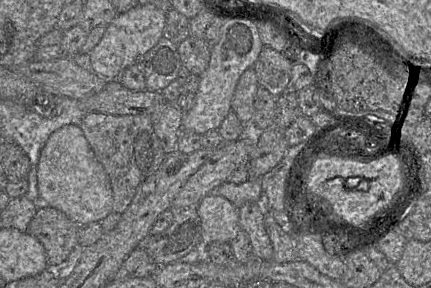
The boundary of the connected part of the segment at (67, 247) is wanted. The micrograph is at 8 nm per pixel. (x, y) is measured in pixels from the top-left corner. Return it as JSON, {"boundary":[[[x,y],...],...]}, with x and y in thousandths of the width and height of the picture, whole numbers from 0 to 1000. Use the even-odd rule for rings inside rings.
{"boundary":[[[93,708],[63,806],[100,851],[111,931],[132,934],[183,851],[181,795],[183,781],[162,764],[146,736]]]}

